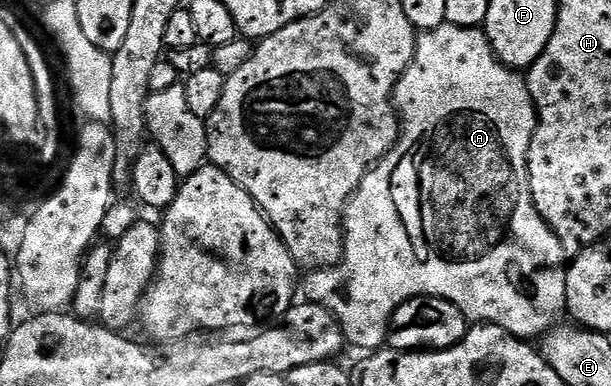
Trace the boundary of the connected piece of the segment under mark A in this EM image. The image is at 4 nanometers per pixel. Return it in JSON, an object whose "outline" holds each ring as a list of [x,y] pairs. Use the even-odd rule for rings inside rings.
{"outline":[[[442,26],[436,30],[429,30],[418,35],[415,44],[415,60],[407,65],[407,71],[400,76],[399,82],[395,86],[394,104],[396,111],[401,119],[401,133],[399,141],[395,143],[395,147],[382,158],[378,166],[373,166],[367,175],[361,180],[361,184],[355,190],[355,195],[351,197],[350,202],[347,203],[347,213],[343,215],[343,259],[335,266],[331,266],[327,270],[313,270],[306,275],[307,279],[302,279],[301,294],[303,294],[308,303],[313,306],[320,306],[328,310],[332,316],[337,320],[337,324],[343,330],[343,337],[348,343],[351,342],[359,350],[367,350],[363,352],[378,352],[384,349],[385,343],[389,338],[389,331],[391,328],[391,317],[394,316],[396,308],[401,304],[405,304],[414,298],[444,298],[449,300],[454,306],[466,316],[468,323],[471,324],[494,324],[505,328],[517,338],[524,340],[535,340],[540,336],[546,335],[547,331],[552,329],[560,321],[559,317],[564,317],[567,309],[567,266],[565,265],[565,251],[563,246],[557,240],[557,236],[545,224],[545,220],[537,212],[537,208],[533,204],[533,196],[529,188],[529,168],[527,167],[527,157],[529,156],[529,144],[535,135],[535,124],[537,115],[535,113],[535,105],[531,99],[531,93],[527,87],[527,79],[522,73],[516,72],[503,65],[502,62],[496,58],[494,52],[491,51],[491,45],[487,39],[486,33],[472,32],[470,30],[460,30],[458,26]]]}

